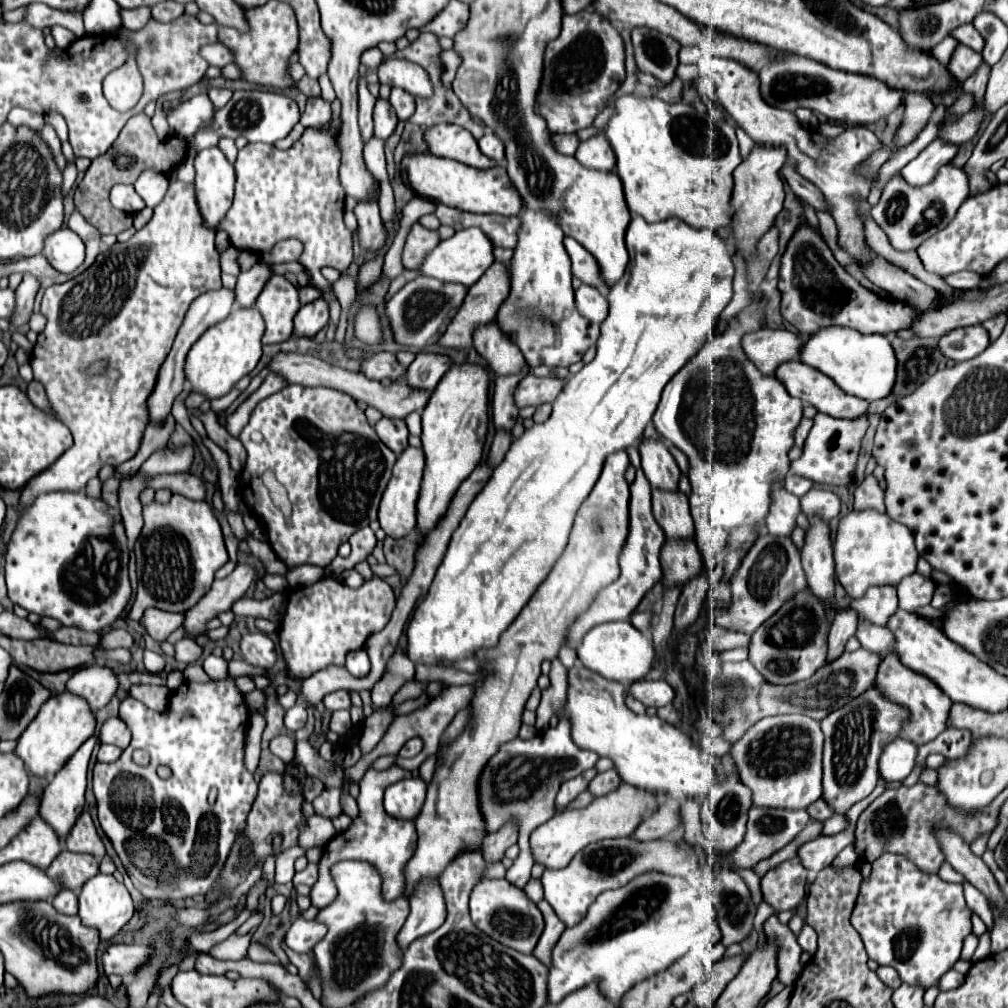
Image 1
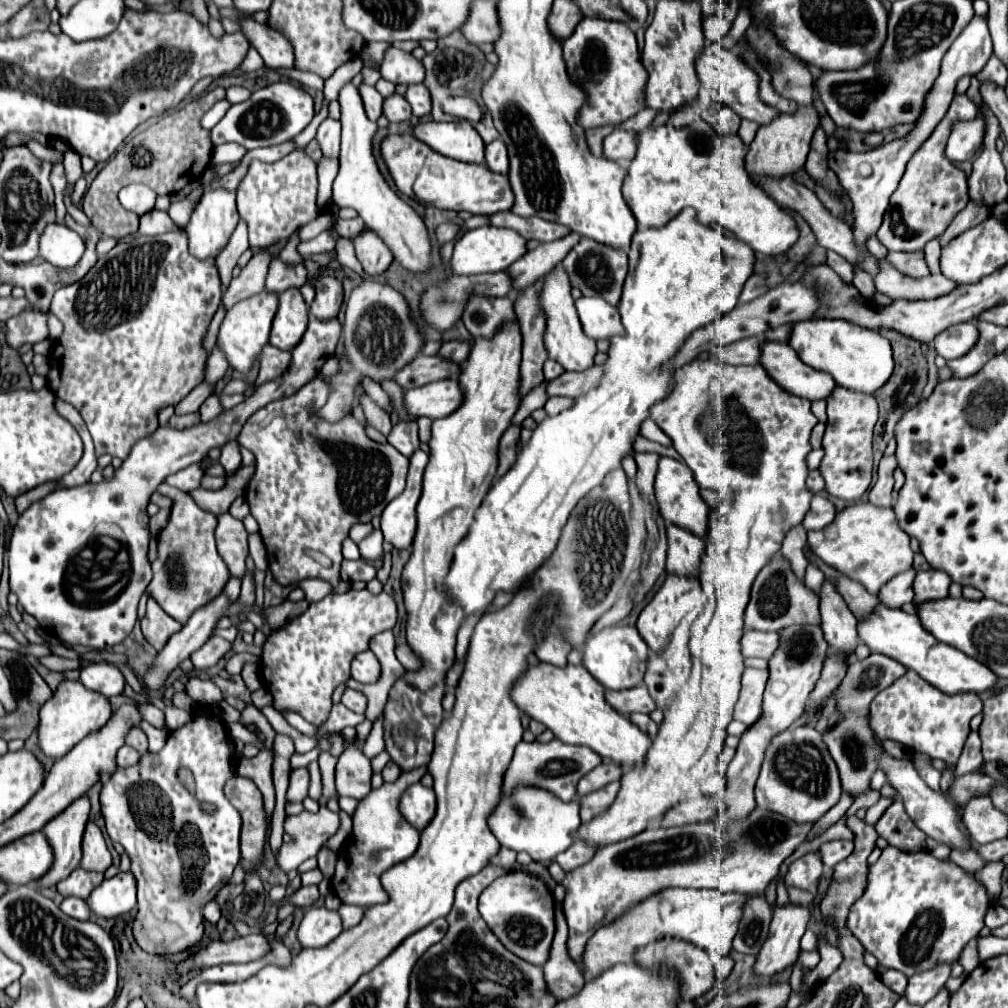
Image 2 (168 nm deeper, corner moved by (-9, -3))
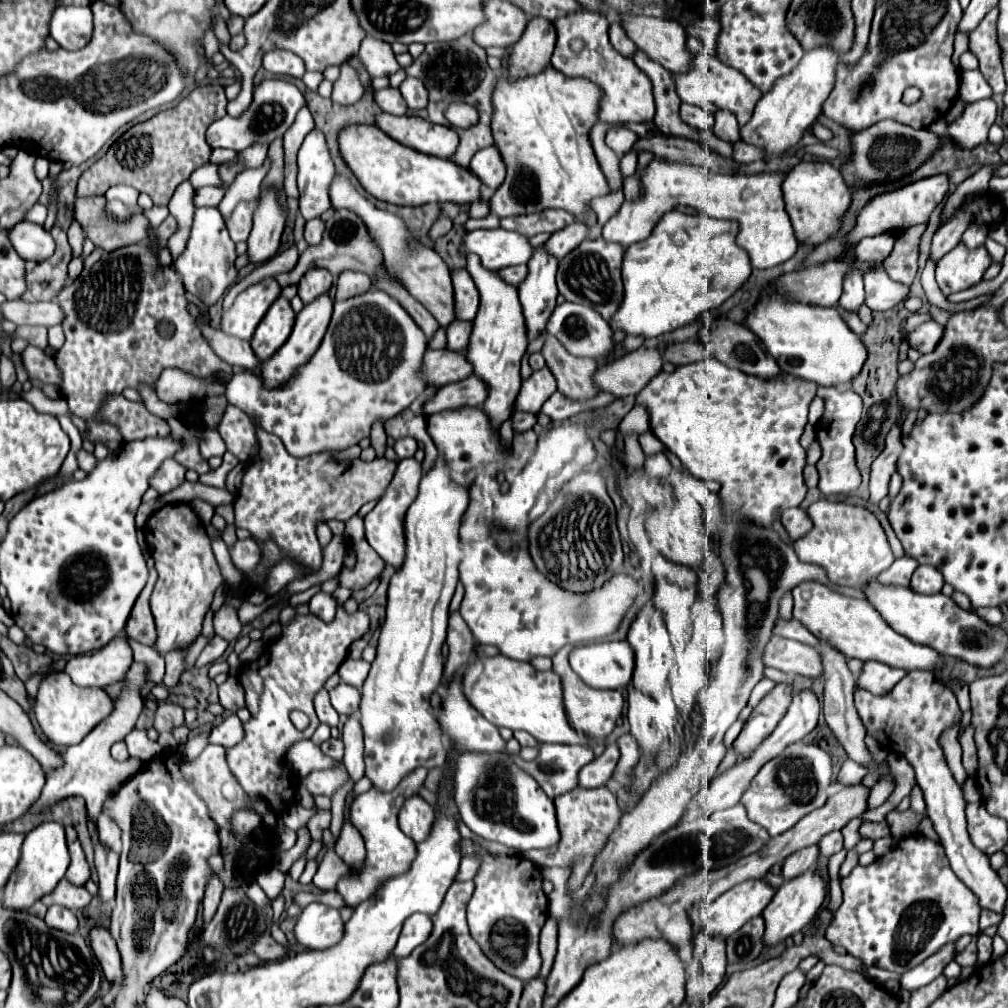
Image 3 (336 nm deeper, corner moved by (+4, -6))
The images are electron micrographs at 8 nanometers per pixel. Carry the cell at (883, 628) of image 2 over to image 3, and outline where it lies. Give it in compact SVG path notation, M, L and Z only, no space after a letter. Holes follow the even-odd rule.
M815 580L801 582L797 588L791 590L791 594L793 594L793 620L805 624L809 632L837 648L845 658L859 658L863 662L877 660L893 668L903 668L907 672L911 670L935 672L943 668L943 660L933 648L915 644L909 638L897 634L891 626L883 622L879 612L871 604L867 604L867 600L839 594L833 588L823 588L823 584Z

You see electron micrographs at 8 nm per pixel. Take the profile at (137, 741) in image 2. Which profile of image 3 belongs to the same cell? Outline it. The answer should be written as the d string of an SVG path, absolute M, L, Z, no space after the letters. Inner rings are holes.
M131 730L125 736L125 742L127 742L127 748L129 748L129 756L139 758L143 762L151 762L161 752L161 746L157 742L151 742L147 738L145 730Z

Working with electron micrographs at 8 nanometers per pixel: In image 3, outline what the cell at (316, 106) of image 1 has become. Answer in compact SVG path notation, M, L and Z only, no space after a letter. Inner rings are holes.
M319 130L307 134L305 142L299 148L297 156L299 164L299 210L305 220L319 218L325 210L331 208L329 192L331 180L335 176L333 160L329 156L329 148L325 136Z

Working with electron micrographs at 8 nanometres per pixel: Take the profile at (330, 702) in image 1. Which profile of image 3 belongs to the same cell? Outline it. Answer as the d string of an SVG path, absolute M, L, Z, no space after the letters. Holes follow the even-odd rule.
M339 682L333 690L329 690L331 704L333 708L343 714L343 716L353 716L359 712L359 702L361 702L361 692L357 688L351 688L349 684Z

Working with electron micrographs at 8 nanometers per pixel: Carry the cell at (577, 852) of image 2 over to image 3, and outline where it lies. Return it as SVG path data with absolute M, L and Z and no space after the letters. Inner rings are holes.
M579 786L571 792L565 792L563 796L555 798L555 814L557 814L557 824L559 824L559 834L561 834L559 844L555 844L551 848L543 848L543 850L531 850L531 852L525 852L523 856L539 868L573 866L571 868L573 872L567 880L567 890L573 892L575 888L579 888L579 884L583 884L587 872L591 870L595 856L607 842L609 834L617 828L623 812L619 808L617 796L607 786L599 786L599 788L591 788L591 790Z

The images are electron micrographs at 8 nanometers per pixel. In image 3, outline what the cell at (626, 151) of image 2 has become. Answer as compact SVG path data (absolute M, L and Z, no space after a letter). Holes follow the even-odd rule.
M611 126L607 130L607 136L605 136L605 144L615 150L615 154L623 156L631 150L631 146L637 142L637 134L625 126Z

